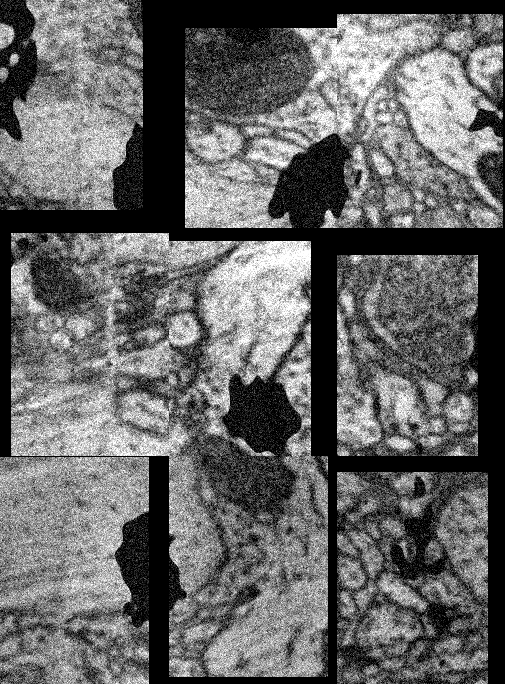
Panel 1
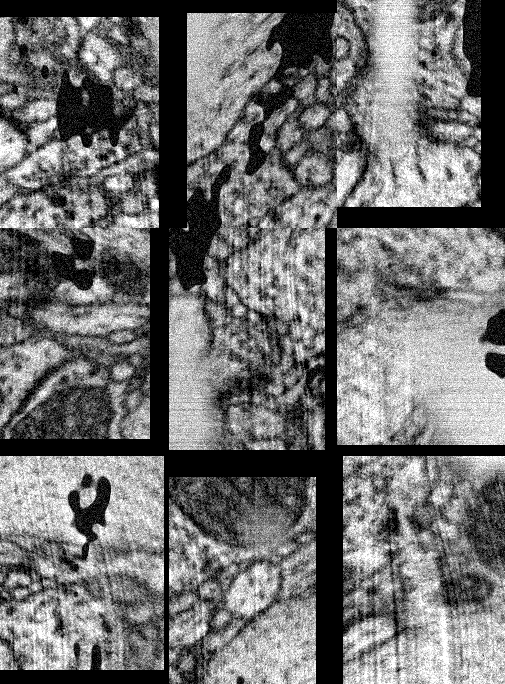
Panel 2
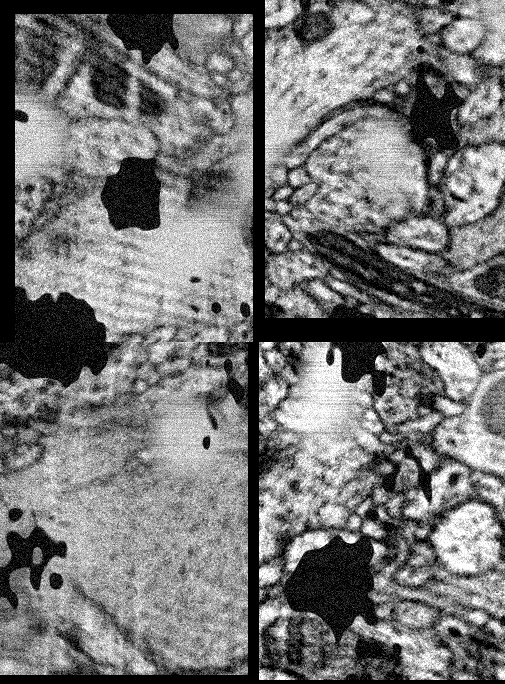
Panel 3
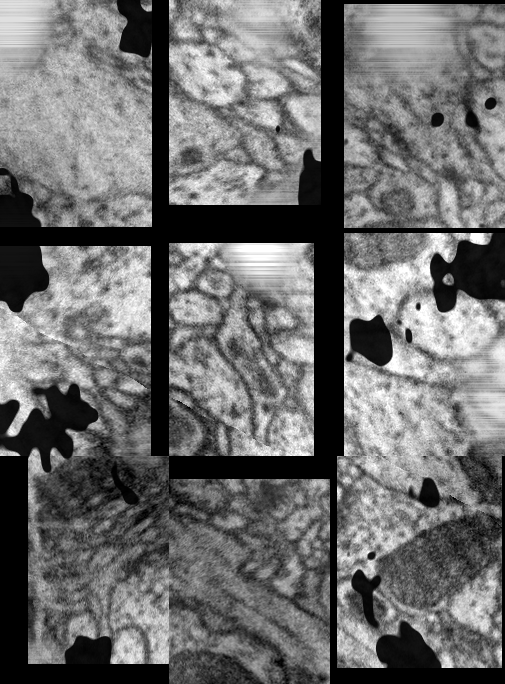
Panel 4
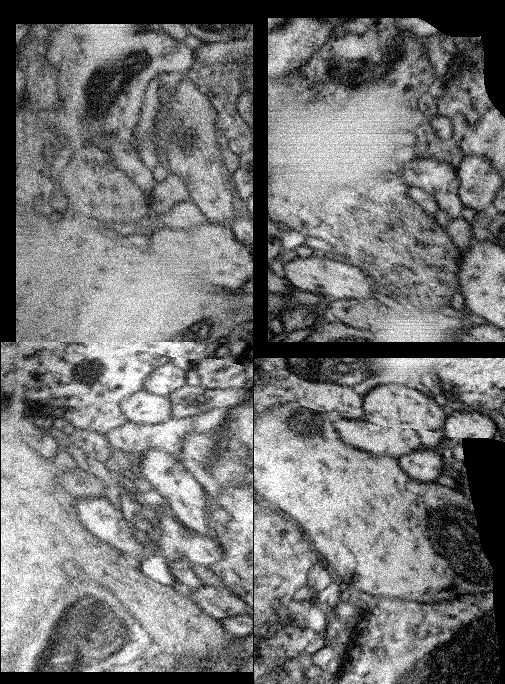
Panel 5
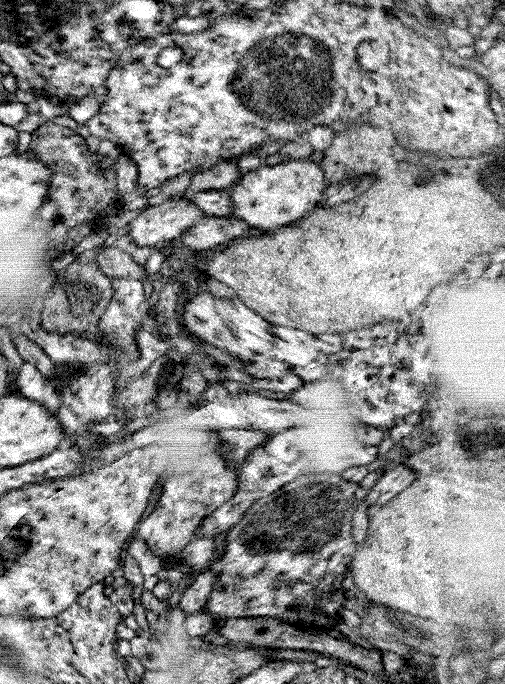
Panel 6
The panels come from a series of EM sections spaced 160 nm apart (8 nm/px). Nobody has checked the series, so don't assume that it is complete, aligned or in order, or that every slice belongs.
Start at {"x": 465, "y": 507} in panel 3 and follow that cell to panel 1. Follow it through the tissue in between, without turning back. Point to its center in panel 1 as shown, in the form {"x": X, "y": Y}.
{"x": 214, "y": 143}

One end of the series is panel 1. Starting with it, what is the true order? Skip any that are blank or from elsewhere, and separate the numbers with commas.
1, 2, 6, 4, 5, 3

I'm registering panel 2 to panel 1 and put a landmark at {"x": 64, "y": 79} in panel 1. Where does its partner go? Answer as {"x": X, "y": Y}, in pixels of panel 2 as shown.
{"x": 388, "y": 302}

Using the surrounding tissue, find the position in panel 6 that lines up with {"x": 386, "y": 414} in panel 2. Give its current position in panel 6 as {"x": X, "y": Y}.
{"x": 401, "y": 286}

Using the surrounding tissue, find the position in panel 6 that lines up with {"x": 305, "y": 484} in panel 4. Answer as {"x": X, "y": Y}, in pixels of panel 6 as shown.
{"x": 152, "y": 571}

